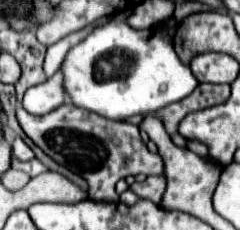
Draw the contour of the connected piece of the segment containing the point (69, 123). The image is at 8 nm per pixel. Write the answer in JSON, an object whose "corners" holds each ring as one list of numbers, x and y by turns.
{"corners":[[64,103,48,115,30,115,22,105,16,107,16,117,22,131,56,163,68,167,90,183,90,199,94,201,118,201,114,185,128,175,156,175,164,171,164,161,158,153,150,153,144,145,140,131,132,123,108,121,96,113]]}

